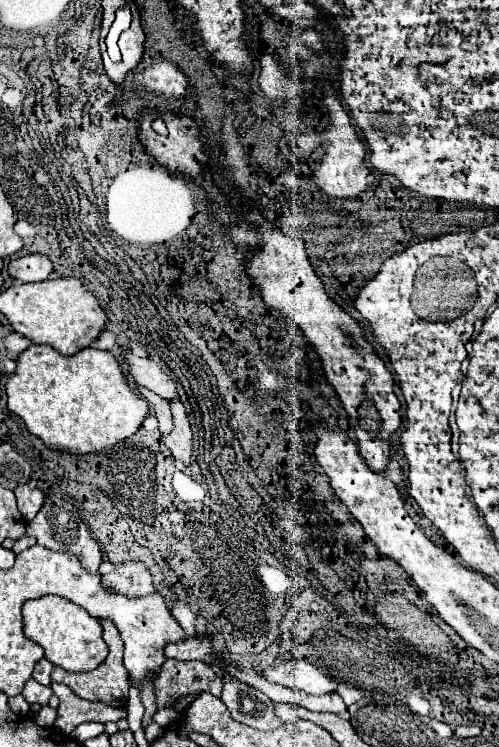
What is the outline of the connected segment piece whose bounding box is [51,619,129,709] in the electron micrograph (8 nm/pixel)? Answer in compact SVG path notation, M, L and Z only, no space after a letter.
M99 619L99 621L101 621L101 627L103 627L103 639L109 645L109 655L103 661L103 665L99 665L97 669L87 671L87 673L71 673L71 671L65 671L63 667L55 667L53 673L51 673L51 679L71 687L81 699L101 701L101 703L107 703L107 705L121 709L127 703L127 685L129 685L129 673L123 664L123 659L121 659L124 643L123 639L119 637L119 629L115 629L115 623L111 623L107 619Z

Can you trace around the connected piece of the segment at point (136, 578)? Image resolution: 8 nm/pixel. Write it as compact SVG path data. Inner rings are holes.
M123 563L117 565L111 573L101 575L103 589L111 589L113 593L123 593L125 597L145 597L155 593L155 585L151 581L151 573L143 563Z

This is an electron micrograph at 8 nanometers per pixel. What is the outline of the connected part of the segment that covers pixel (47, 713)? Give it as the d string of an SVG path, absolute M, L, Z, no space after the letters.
M41 707L41 711L33 717L33 721L37 725L41 725L41 727L51 727L53 721L55 721L55 717L57 717L57 711L53 707Z

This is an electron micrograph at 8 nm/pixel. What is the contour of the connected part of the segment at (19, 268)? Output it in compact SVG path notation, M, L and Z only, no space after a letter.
M39 253L23 255L23 257L17 257L17 259L9 261L9 275L13 279L23 281L23 283L45 281L51 271L53 271L53 265L51 265L49 257L39 255Z

